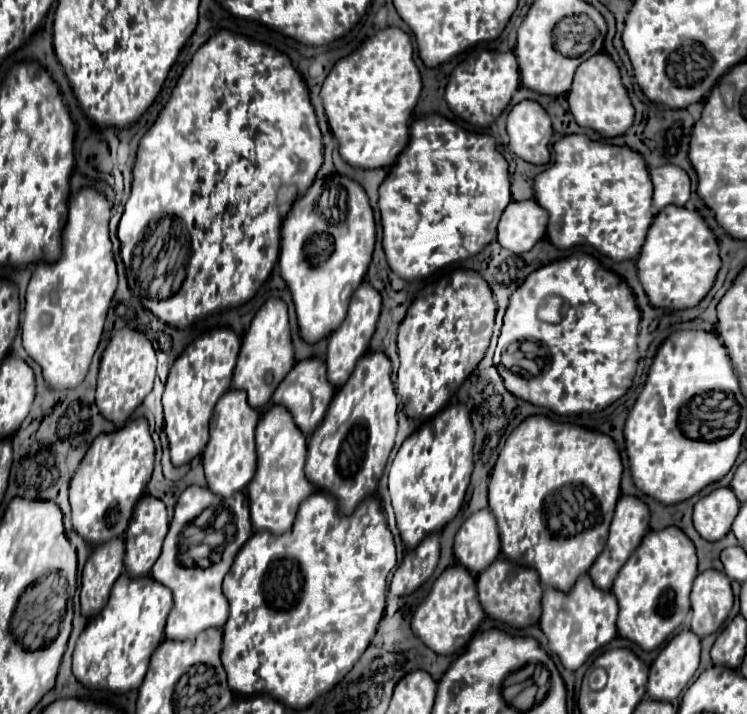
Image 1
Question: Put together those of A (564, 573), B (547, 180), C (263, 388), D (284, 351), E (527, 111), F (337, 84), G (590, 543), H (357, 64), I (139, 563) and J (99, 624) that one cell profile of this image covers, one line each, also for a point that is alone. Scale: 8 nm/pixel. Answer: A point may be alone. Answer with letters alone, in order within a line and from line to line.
A G
B
C D
E
F H
I
J

